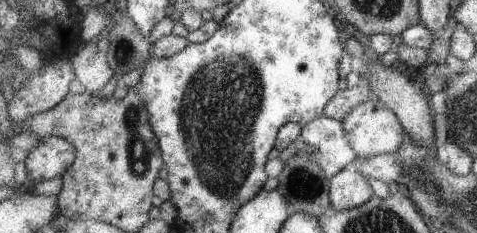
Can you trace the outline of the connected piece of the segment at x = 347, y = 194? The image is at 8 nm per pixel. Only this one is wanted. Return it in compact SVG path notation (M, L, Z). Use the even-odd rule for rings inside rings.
M343 170L330 178L330 200L334 211L345 211L364 205L372 197L374 190L362 172Z

